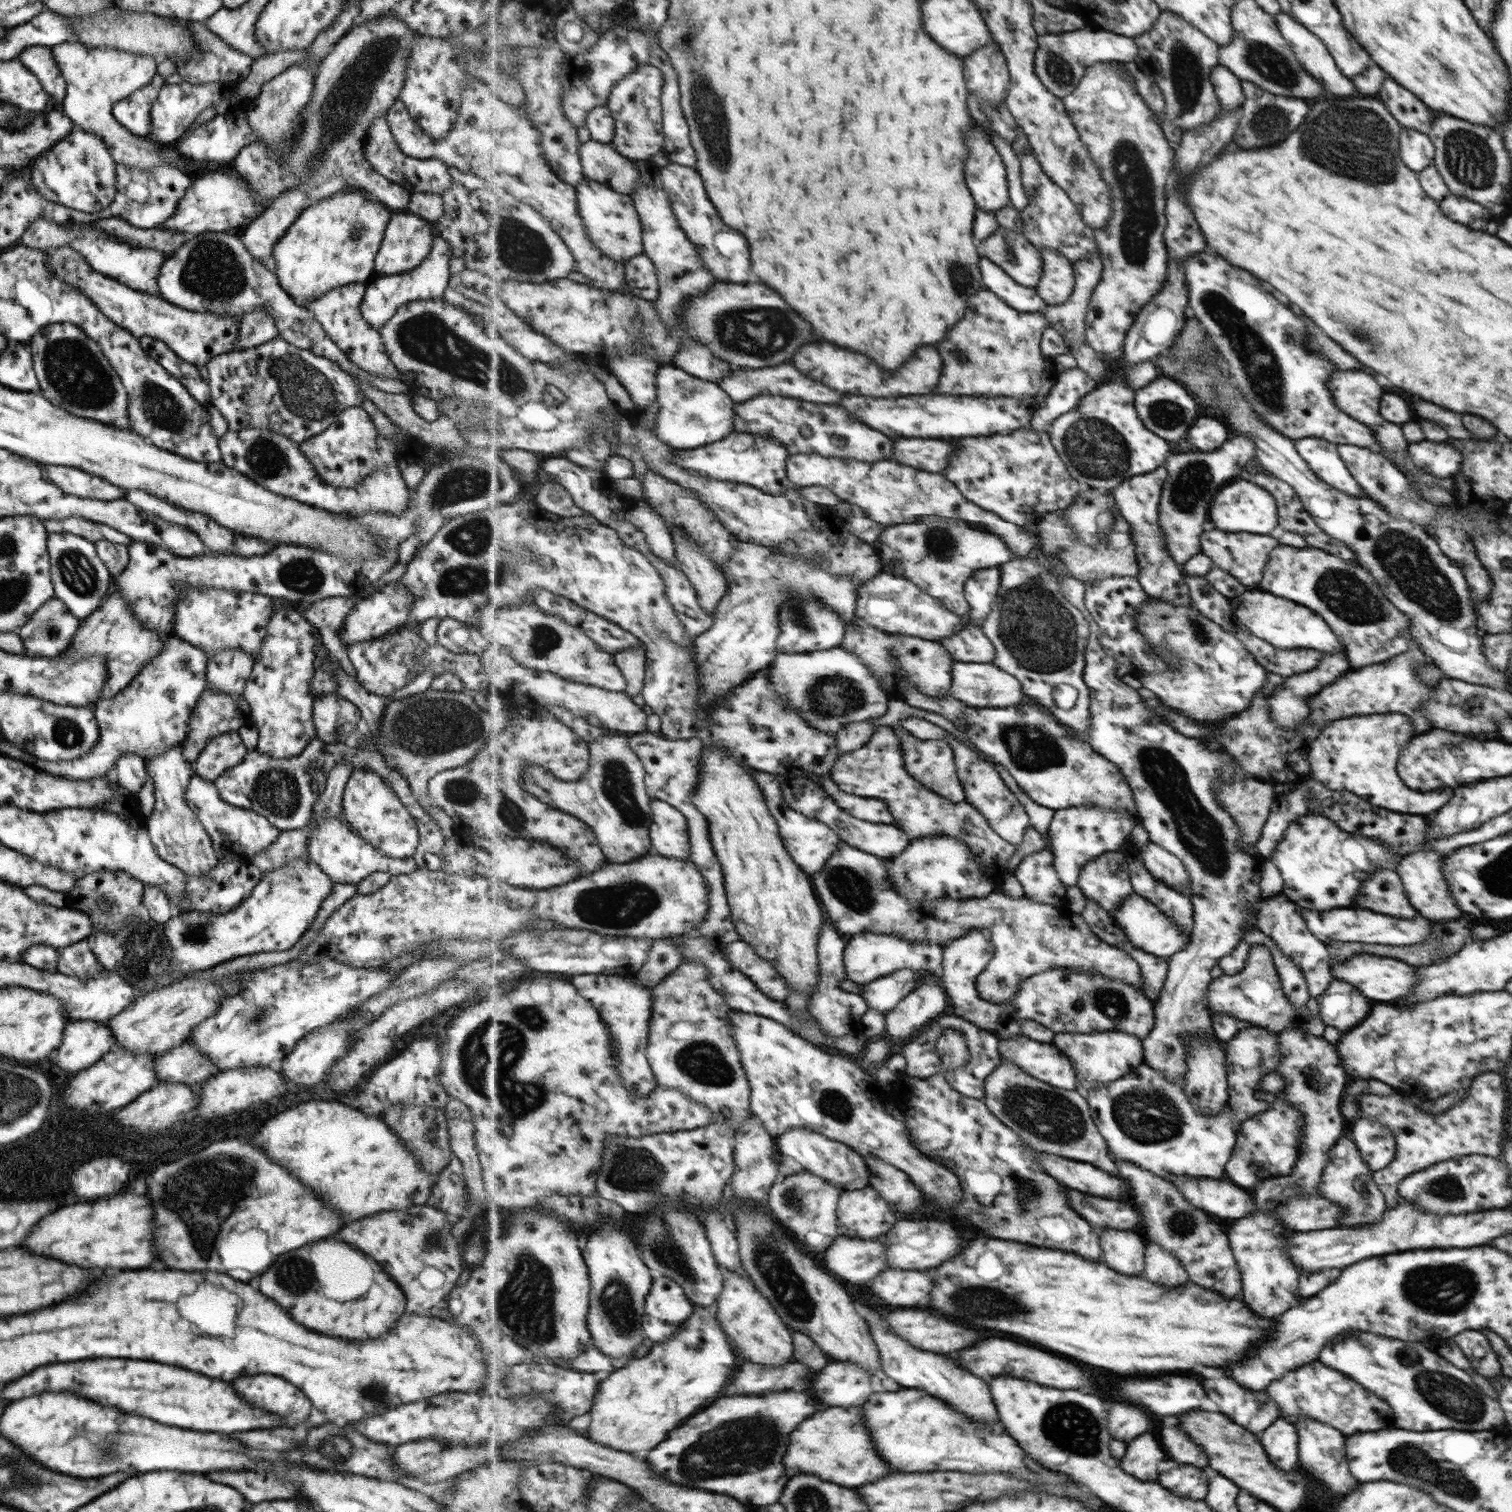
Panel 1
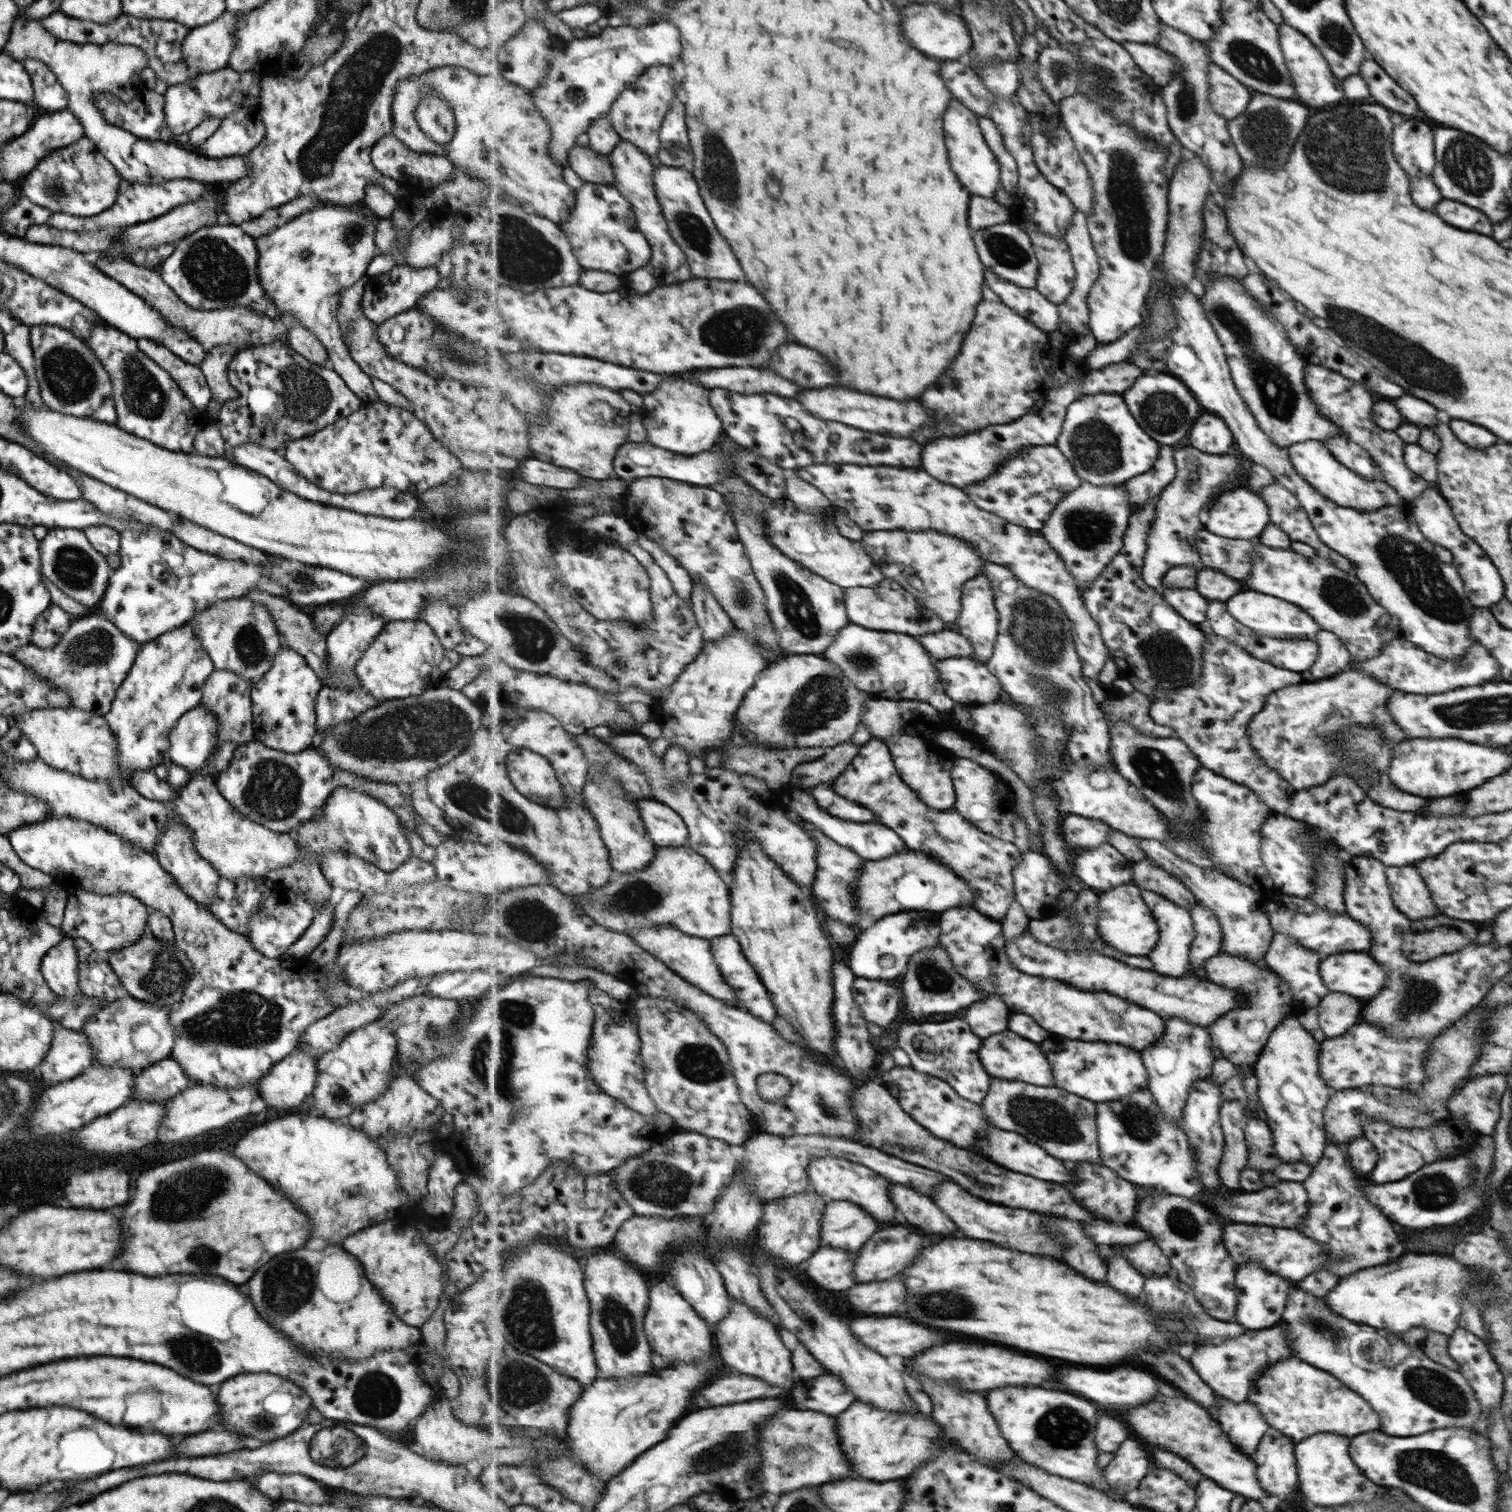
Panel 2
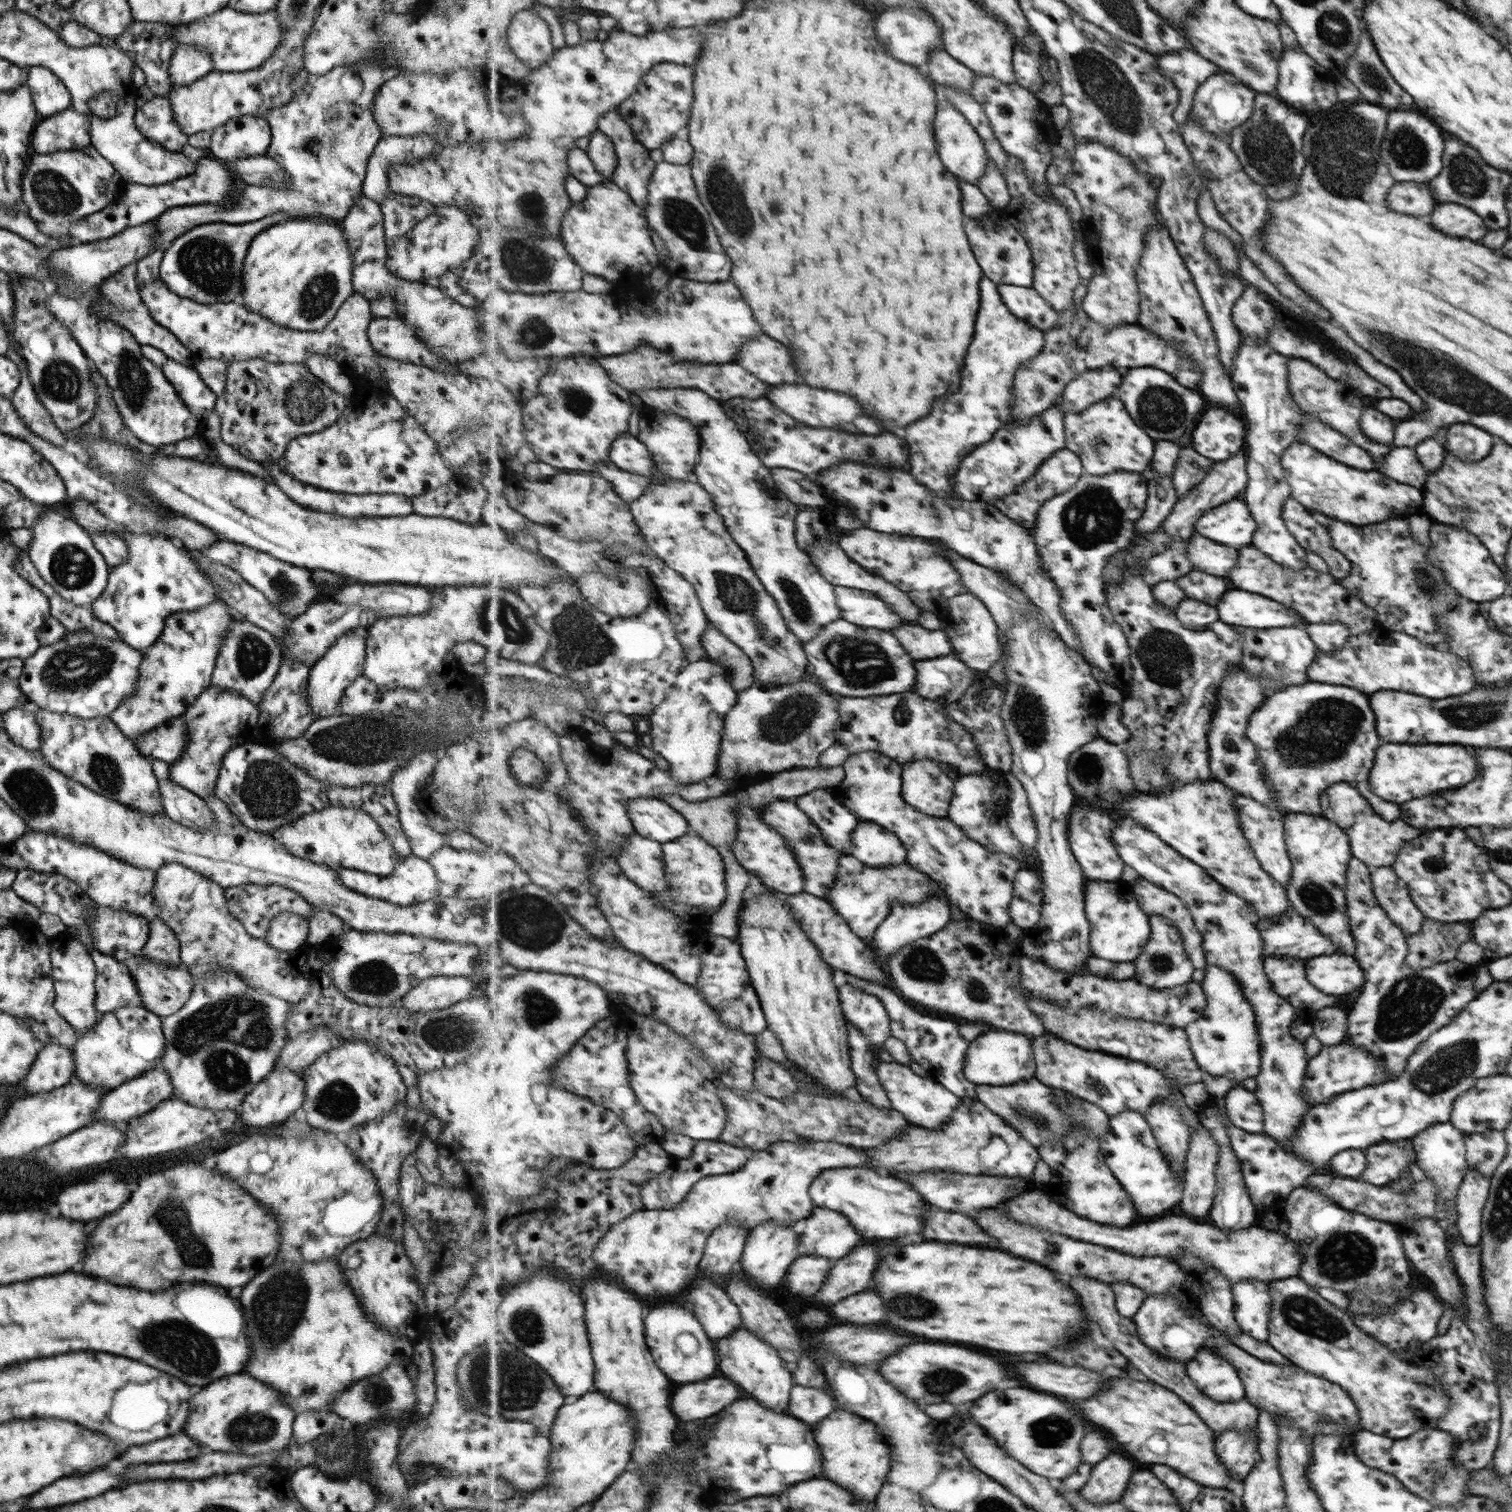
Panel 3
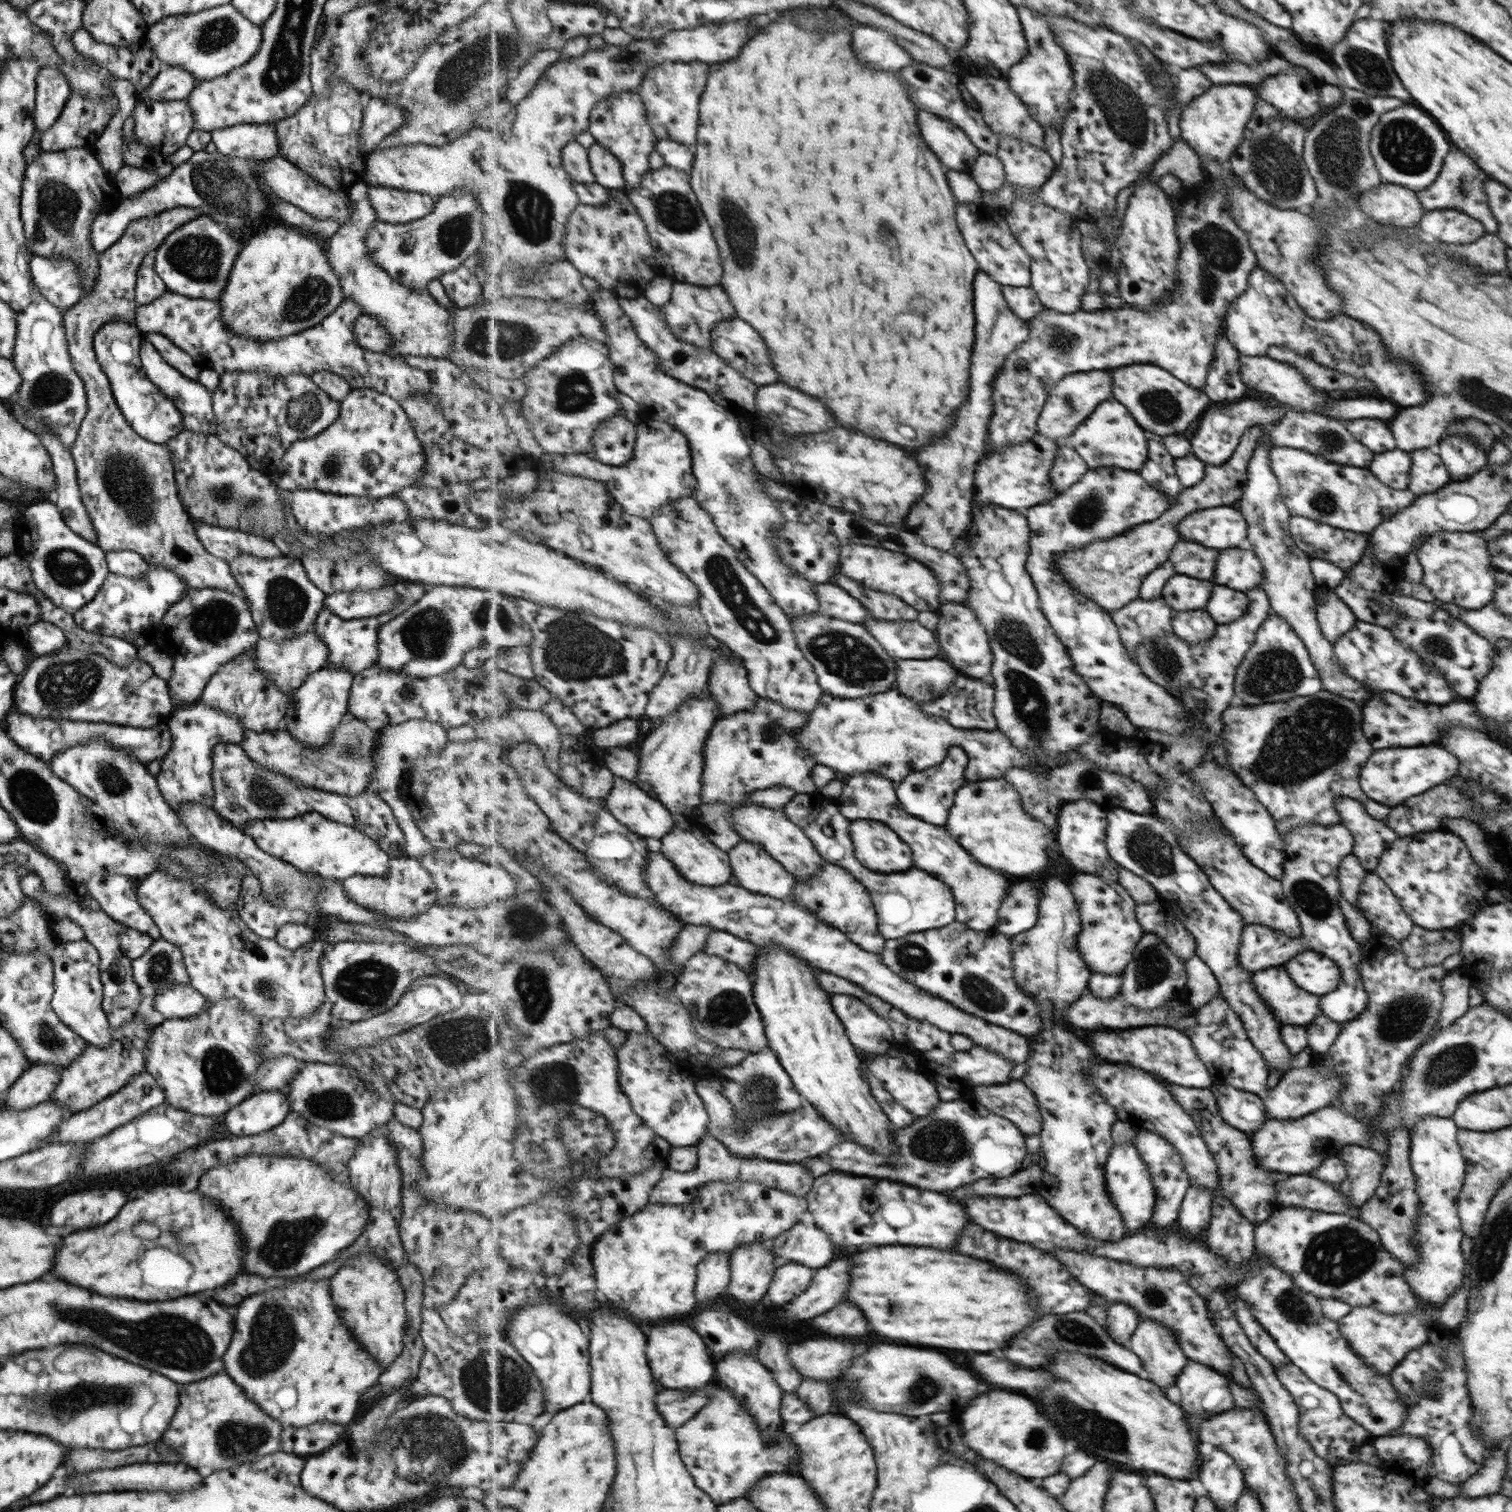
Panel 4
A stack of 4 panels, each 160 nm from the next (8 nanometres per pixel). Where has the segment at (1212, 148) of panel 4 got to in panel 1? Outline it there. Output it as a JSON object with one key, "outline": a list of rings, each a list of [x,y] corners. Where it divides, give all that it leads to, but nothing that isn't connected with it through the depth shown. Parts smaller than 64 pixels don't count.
{"outline":[[[1218,64],[1211,72],[1211,81],[1220,103],[1220,110],[1235,110],[1243,104],[1241,80],[1227,67]]]}

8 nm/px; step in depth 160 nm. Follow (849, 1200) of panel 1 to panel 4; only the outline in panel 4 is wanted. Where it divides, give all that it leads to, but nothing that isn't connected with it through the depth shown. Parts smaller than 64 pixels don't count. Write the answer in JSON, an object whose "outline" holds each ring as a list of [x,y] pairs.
{"outline":[[[808,1219],[772,1240],[772,1251],[778,1264],[796,1262],[803,1266],[823,1268],[835,1258],[837,1244],[816,1223]]]}

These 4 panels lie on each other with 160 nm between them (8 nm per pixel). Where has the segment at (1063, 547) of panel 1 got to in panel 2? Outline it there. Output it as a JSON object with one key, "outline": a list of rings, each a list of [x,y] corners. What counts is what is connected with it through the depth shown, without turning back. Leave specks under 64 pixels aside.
{"outline":[[[1182,447],[1173,451],[1174,464],[1176,467],[1175,477],[1167,486],[1160,491],[1157,499],[1154,503],[1156,507],[1156,516],[1153,519],[1151,530],[1149,531],[1149,551],[1144,558],[1144,569],[1142,570],[1143,578],[1149,586],[1152,586],[1155,590],[1159,587],[1159,581],[1169,569],[1177,566],[1192,566],[1195,570],[1200,571],[1205,568],[1201,566],[1202,562],[1200,558],[1197,558],[1196,540],[1193,540],[1193,534],[1199,526],[1199,520],[1197,520],[1197,512],[1203,502],[1210,500],[1209,494],[1213,492],[1213,488],[1217,488],[1225,478],[1227,474],[1233,478],[1233,472],[1239,466],[1238,459],[1235,455],[1228,454],[1205,454],[1200,450],[1193,447]]]}

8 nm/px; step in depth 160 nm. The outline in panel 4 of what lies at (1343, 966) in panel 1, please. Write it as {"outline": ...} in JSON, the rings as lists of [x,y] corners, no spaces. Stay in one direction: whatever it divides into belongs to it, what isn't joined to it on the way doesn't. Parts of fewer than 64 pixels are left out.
{"outline":[[[1310,949],[1285,962],[1284,971],[1293,984],[1316,996],[1335,990],[1340,977],[1333,961]]]}

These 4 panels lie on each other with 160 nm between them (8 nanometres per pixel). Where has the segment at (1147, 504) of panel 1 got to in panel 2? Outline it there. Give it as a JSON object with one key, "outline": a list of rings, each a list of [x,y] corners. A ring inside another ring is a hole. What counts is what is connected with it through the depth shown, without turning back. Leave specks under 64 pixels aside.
{"outline":[[[1162,445],[1160,456],[1156,458],[1153,469],[1149,470],[1149,473],[1141,474],[1140,477],[1125,483],[1130,494],[1133,514],[1149,501],[1155,500],[1160,491],[1175,477],[1173,451],[1171,446]],[[1159,585],[1156,592],[1192,625],[1197,626],[1205,620],[1208,602],[1195,589]]]}

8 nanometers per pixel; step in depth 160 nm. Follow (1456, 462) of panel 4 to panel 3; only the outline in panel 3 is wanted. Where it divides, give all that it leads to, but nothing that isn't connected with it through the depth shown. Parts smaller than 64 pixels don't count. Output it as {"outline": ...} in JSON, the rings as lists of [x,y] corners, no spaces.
{"outline":[[[1450,425],[1445,429],[1445,444],[1441,446],[1446,448],[1446,452],[1451,451],[1457,458],[1476,462],[1481,460],[1489,451],[1493,444],[1493,436],[1483,430],[1471,425]]]}

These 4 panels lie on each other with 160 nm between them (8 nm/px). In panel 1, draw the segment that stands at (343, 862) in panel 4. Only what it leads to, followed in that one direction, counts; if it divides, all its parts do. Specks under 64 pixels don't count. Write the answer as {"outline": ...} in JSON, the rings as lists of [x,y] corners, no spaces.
{"outline":[[[353,769],[341,795],[340,817],[357,836],[389,858],[411,857],[418,845],[416,821],[401,804],[395,793],[376,772]]]}

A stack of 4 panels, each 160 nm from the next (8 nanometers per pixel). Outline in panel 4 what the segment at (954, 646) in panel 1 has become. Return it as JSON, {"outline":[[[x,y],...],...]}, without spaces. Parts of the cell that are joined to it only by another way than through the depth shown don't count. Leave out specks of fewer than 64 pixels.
{"outline":[[[871,617],[864,624],[885,647],[889,655],[899,658],[927,660],[942,652],[936,631],[927,630],[918,620],[915,622],[889,622]]]}

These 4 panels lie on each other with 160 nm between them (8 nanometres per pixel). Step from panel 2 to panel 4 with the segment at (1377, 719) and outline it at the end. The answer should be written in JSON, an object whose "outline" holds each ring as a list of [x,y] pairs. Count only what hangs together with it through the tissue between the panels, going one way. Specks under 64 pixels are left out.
{"outline":[[[1322,688],[1310,697],[1299,696],[1260,705],[1249,706],[1233,701],[1221,712],[1219,731],[1225,742],[1223,747],[1227,751],[1232,772],[1249,790],[1254,791],[1256,798],[1275,819],[1276,831],[1280,834],[1283,845],[1283,836],[1296,826],[1339,824],[1336,799],[1340,797],[1357,799],[1371,818],[1380,821],[1387,818],[1390,807],[1373,801],[1360,789],[1360,770],[1374,751],[1362,729],[1359,730],[1363,714],[1361,708],[1356,702]]]}

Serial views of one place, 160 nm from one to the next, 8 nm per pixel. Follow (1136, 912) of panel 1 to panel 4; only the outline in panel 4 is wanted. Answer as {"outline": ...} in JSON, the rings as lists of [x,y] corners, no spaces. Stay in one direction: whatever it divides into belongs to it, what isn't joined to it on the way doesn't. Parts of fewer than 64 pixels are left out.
{"outline":[[[1077,872],[1072,882],[1073,895],[1080,904],[1084,931],[1080,934],[1081,955],[1092,972],[1111,976],[1124,974],[1136,956],[1145,928],[1136,916],[1138,903],[1119,883],[1107,883],[1095,874]]]}

